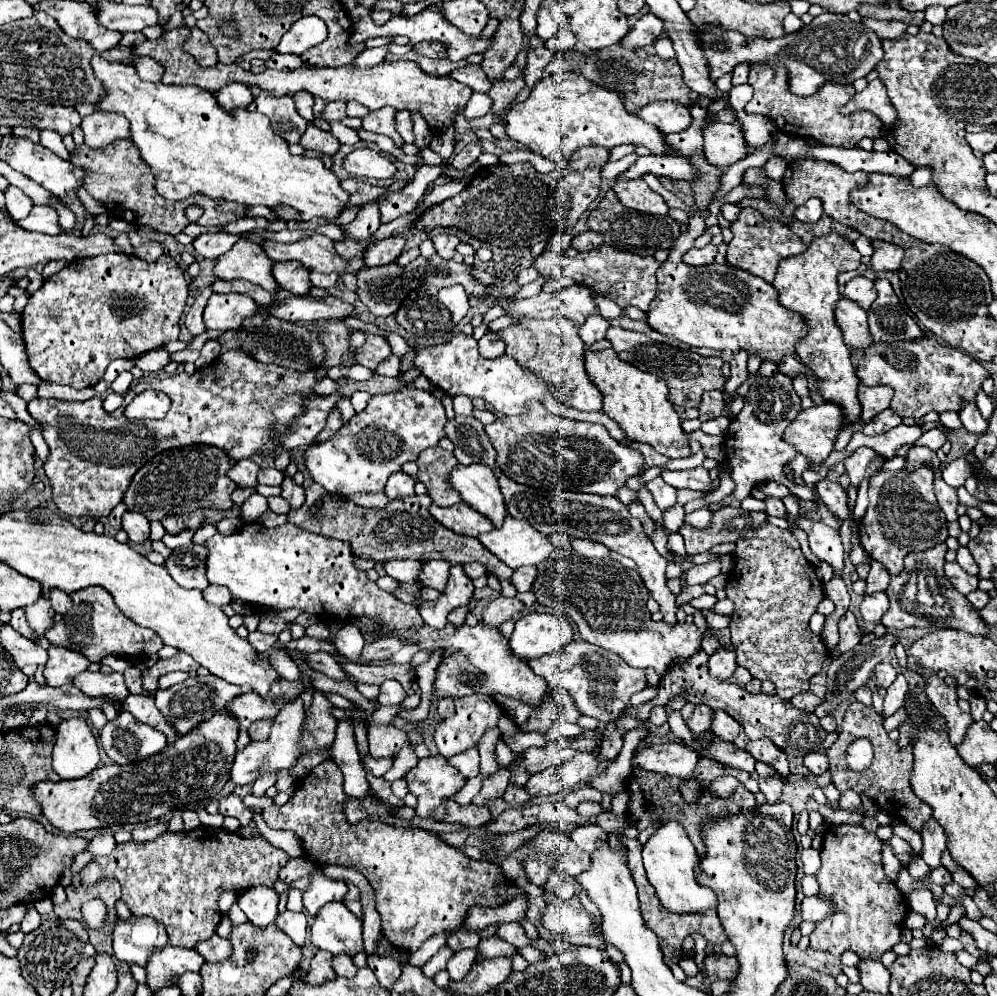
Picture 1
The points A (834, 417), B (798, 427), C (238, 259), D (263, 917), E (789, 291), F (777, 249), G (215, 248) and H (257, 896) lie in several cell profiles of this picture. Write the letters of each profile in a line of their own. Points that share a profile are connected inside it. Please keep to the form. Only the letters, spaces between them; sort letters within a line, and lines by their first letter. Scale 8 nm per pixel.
A B
C
D H
E
F
G

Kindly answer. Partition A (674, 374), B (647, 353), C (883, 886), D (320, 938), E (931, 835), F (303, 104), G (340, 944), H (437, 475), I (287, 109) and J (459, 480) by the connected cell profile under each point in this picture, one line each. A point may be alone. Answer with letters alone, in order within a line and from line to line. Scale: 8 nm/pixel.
A B
C
D G
E
F
H
I
J

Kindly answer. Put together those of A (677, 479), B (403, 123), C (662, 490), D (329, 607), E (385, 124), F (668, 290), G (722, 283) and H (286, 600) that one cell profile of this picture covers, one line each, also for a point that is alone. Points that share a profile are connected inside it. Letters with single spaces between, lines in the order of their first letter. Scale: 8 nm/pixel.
A
B
C
D H
E
F G

